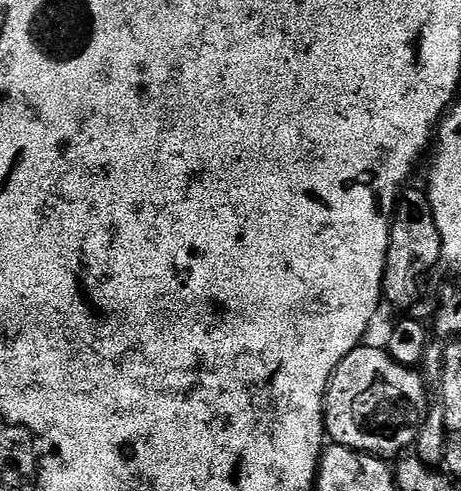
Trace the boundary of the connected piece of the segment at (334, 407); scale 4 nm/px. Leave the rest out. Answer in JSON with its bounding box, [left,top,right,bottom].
[322,343,428,459]

